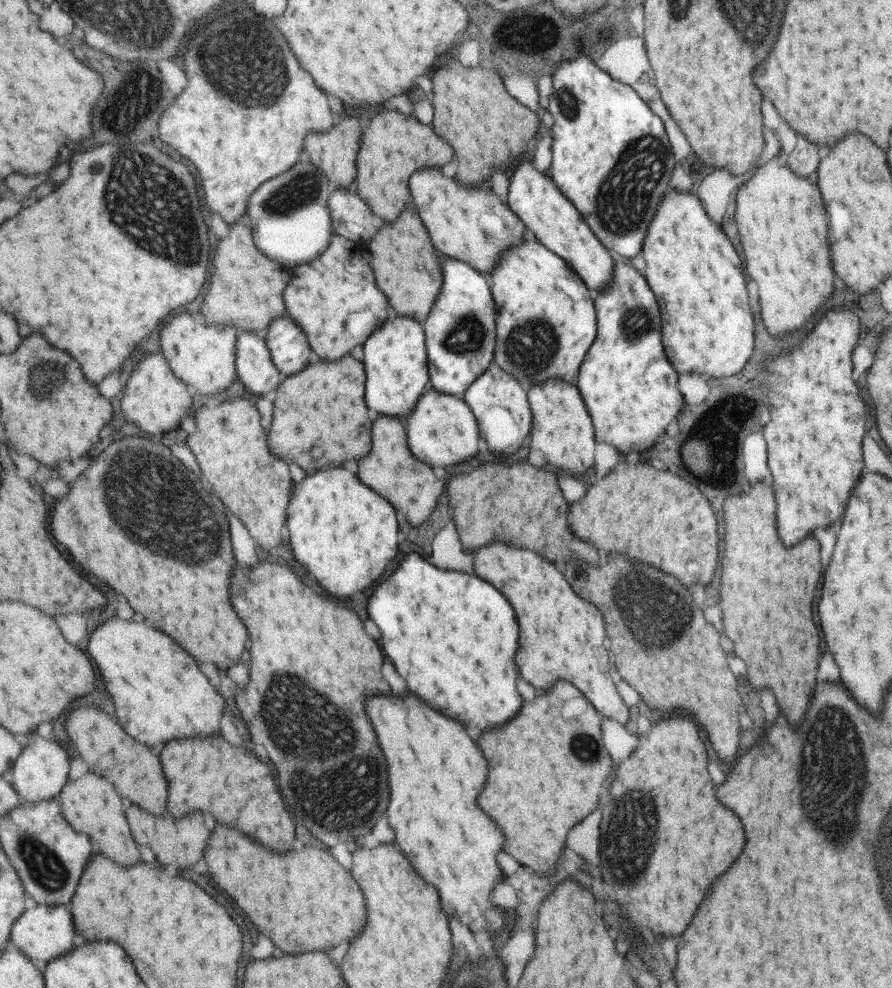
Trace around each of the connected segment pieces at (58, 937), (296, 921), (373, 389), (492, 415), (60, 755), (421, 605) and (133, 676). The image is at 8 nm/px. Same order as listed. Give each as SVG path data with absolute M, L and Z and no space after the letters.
M41 904L24 912L13 927L11 941L25 956L40 965L41 972L45 972L46 964L53 963L76 948L76 933L74 914L69 912L69 906Z
M216 825L205 851L213 880L251 920L255 916L253 924L287 954L329 950L355 940L365 930L365 896L355 878L325 848L273 854L241 832Z
M411 317L393 318L365 346L367 368L367 404L381 416L393 416L407 421L416 411L420 398L430 388L428 344L424 325Z
M495 362L465 393L464 400L472 408L480 424L482 438L495 454L513 454L523 446L532 428L525 390Z
M29 738L31 746L24 749L21 756L14 762L9 774L12 785L20 793L23 802L43 803L44 801L59 800L65 785L69 782L69 756L67 752L57 744L49 742L45 738Z
M409 554L393 576L373 592L373 598L369 600L369 616L379 624L385 654L393 660L397 672L405 676L409 692L423 698L431 708L481 732L503 726L517 716L521 698L515 690L517 672L513 654L517 650L519 630L511 606L495 586L469 574L443 572L433 568L433 564L419 554Z
M115 618L101 626L91 642L89 652L93 660L97 660L103 678L107 680L107 688L115 698L117 716L121 726L137 740L149 748L165 744L169 740L183 740L183 738L197 738L197 736L215 736L221 734L221 720L225 716L225 698L217 694L207 682L207 676L201 672L195 660L181 648L171 636L159 632L153 626L143 626L145 622L125 622Z

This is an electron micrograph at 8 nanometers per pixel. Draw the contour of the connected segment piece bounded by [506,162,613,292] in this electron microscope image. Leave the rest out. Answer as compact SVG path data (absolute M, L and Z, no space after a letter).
M531 163L514 168L508 182L506 204L524 223L527 234L556 253L593 292L599 292L611 283L613 262L604 245L593 236L575 207L560 192L550 176L540 174Z

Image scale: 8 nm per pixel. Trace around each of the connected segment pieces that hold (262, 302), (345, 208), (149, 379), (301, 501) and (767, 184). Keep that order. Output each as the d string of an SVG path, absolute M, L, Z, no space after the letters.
M243 218L239 223L229 228L229 234L219 244L214 253L214 273L211 277L205 300L201 304L200 318L209 325L223 325L227 328L238 328L238 334L250 332L267 336L268 328L277 319L283 318L287 312L284 292L288 290L293 276L291 268L283 266L280 262L271 260L260 251L254 240L254 232L250 219Z
M355 188L335 190L329 204L336 234L359 242L363 247L377 236L385 224L379 216L375 218Z
M163 354L147 355L135 370L126 385L121 399L121 409L126 420L137 424L145 434L159 436L168 440L170 432L177 430L183 418L191 414L193 393L190 388L173 372L172 365Z
M329 468L297 484L287 526L295 558L333 598L351 598L365 592L399 554L399 518L395 508L345 468Z
M783 156L773 157L757 168L737 192L735 222L741 250L745 250L745 272L759 290L761 322L771 336L799 330L831 296L833 272L827 244L827 216L817 188L795 178Z

